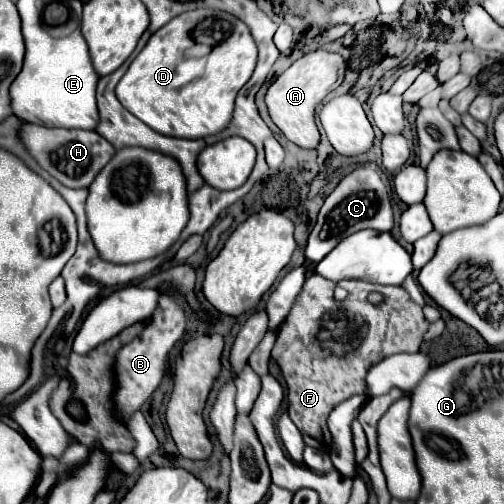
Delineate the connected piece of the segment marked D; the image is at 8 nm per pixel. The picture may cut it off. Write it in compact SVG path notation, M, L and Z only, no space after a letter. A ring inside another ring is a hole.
M193 9L171 19L167 25L163 25L159 31L151 35L143 51L133 59L127 73L119 81L117 95L119 101L151 129L171 137L203 139L207 135L215 135L223 131L229 125L237 91L253 75L255 63L257 63L257 45L251 37L249 27L241 19L217 9ZM195 43L219 43L219 45L211 47L211 53L203 57L185 59L185 49L193 47Z

